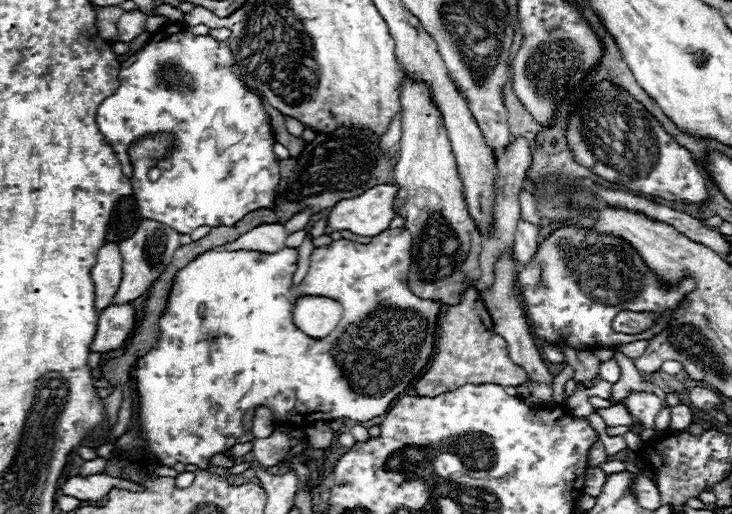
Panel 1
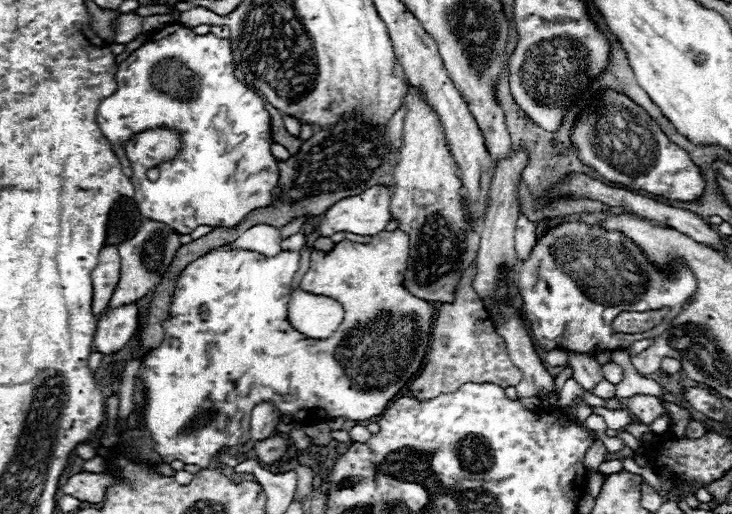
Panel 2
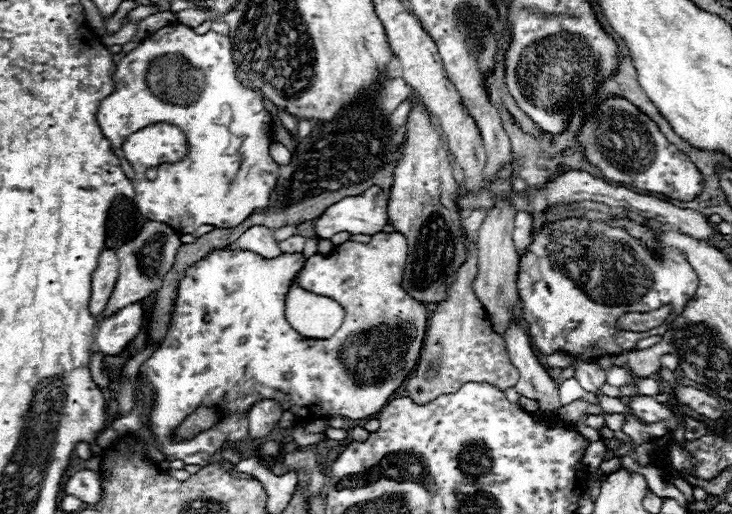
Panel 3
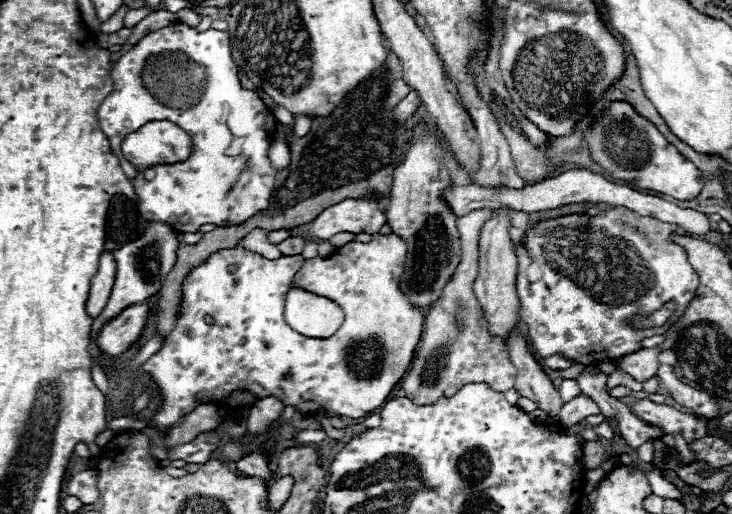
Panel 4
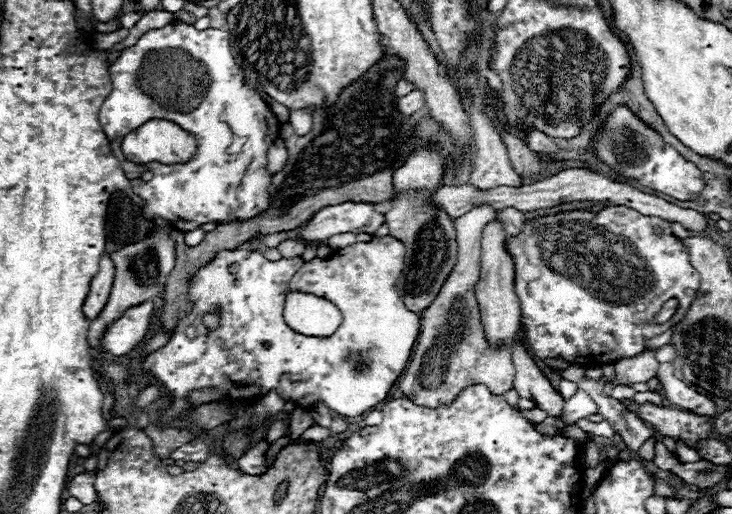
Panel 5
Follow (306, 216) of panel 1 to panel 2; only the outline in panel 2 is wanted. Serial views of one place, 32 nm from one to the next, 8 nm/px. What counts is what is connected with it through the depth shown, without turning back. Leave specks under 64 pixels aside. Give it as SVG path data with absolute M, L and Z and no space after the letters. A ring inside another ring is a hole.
M300 216L300 218L296 218L296 220L292 220L292 222L288 222L284 228L282 228L282 236L284 238L288 238L288 236L292 236L292 234L296 234L296 232L300 232L300 228L306 224L306 216Z

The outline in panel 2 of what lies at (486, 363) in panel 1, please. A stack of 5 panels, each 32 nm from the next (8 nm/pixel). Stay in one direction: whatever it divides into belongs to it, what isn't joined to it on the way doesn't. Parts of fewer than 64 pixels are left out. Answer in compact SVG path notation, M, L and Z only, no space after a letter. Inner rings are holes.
M464 270L460 286L456 290L456 302L440 304L436 312L428 356L424 358L420 372L410 380L412 396L418 400L430 400L438 394L456 392L466 382L490 382L506 388L516 386L522 380L520 368L516 368L508 358L504 338L494 332L490 314L472 288L472 278L474 272Z

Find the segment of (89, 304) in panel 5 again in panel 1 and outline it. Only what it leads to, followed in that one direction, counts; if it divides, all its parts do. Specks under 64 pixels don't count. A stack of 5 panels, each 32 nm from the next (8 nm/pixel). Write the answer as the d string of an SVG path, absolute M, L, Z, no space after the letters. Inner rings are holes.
M116 242L100 246L96 266L92 268L92 280L96 286L96 310L102 312L112 304L122 280L122 254Z

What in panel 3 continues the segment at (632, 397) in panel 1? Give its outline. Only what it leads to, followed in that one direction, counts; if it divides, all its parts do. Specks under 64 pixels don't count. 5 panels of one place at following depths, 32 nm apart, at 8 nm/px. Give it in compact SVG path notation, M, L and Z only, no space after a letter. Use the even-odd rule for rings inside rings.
M634 396L628 402L630 412L640 418L644 424L652 424L656 420L664 420L666 428L672 432L678 428L680 420L674 416L674 412L670 408L666 408L664 404L656 402L652 396Z

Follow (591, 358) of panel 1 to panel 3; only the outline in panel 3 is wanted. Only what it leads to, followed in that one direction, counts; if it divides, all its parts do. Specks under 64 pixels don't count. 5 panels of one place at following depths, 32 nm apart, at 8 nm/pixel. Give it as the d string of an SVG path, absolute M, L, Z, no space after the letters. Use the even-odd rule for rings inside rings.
M572 358L572 366L576 368L574 378L578 380L578 384L586 390L586 392L594 392L600 388L600 384L606 382L606 374L604 370L590 360L582 360L582 358Z

